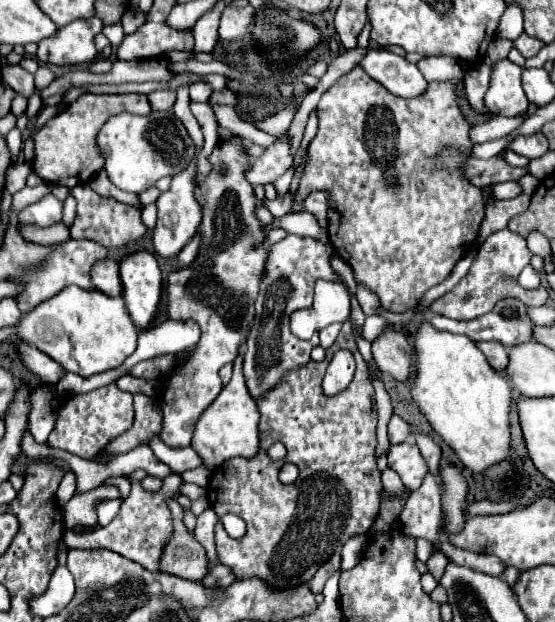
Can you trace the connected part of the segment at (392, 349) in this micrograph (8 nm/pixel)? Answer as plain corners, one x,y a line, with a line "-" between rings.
386,332
376,342
372,342
372,354
378,364
378,368
398,380
406,382
412,372
412,346
408,344
406,336
402,332

